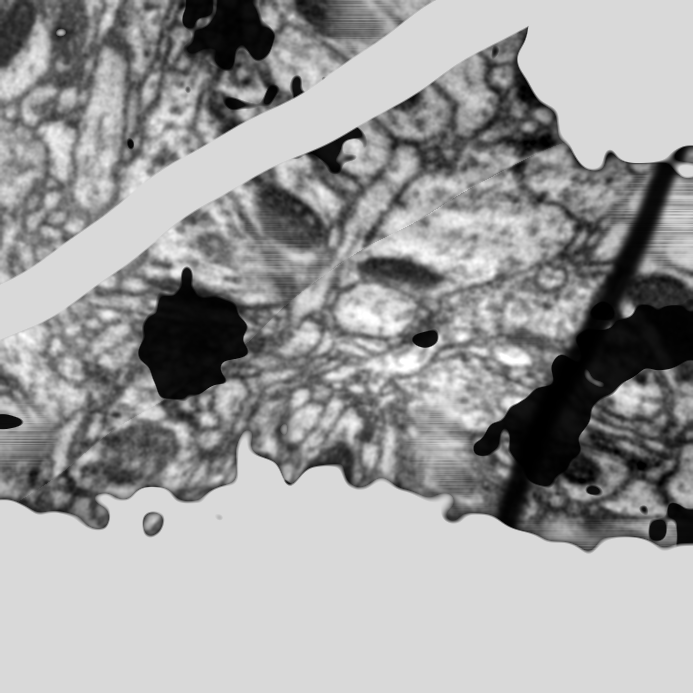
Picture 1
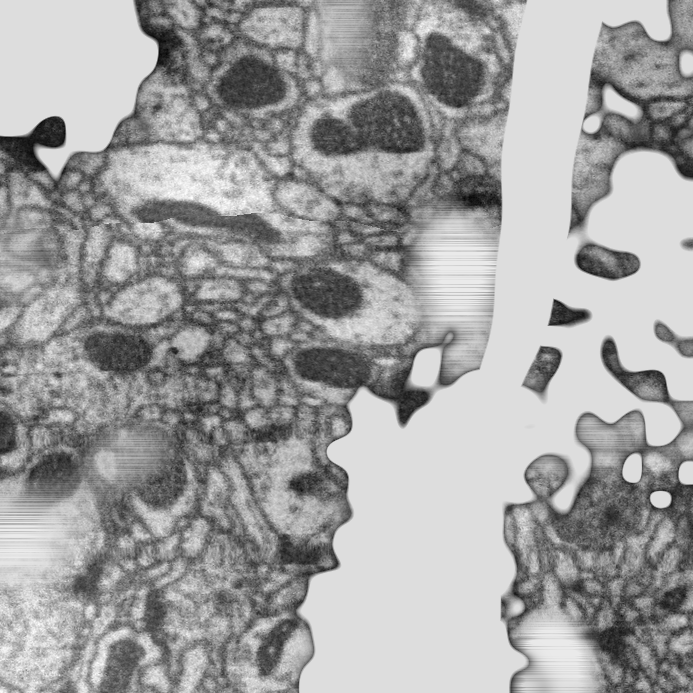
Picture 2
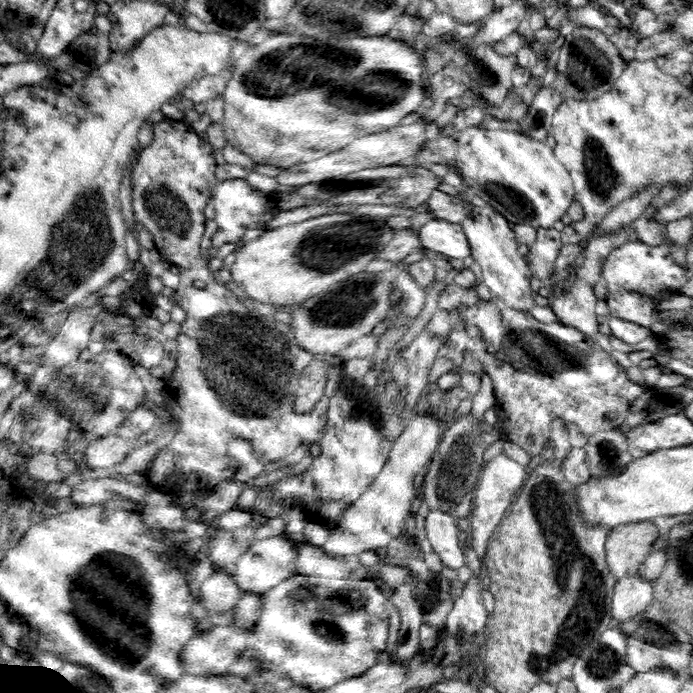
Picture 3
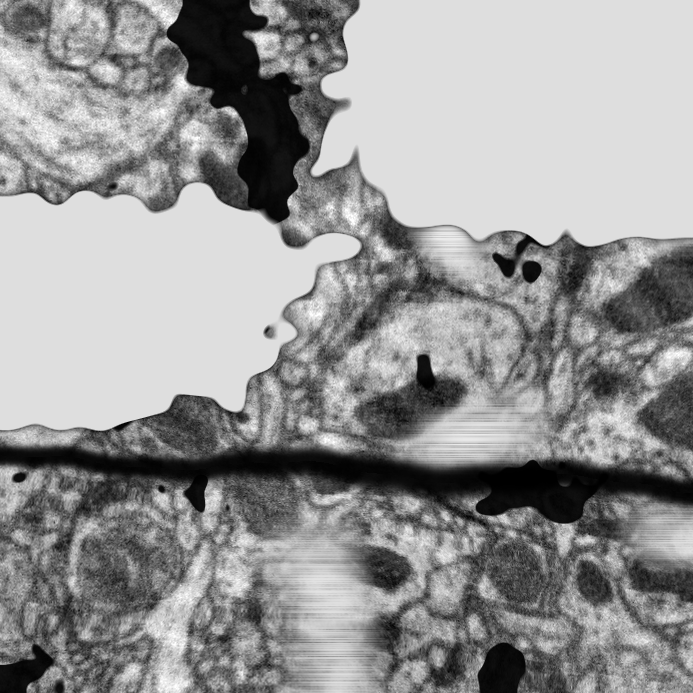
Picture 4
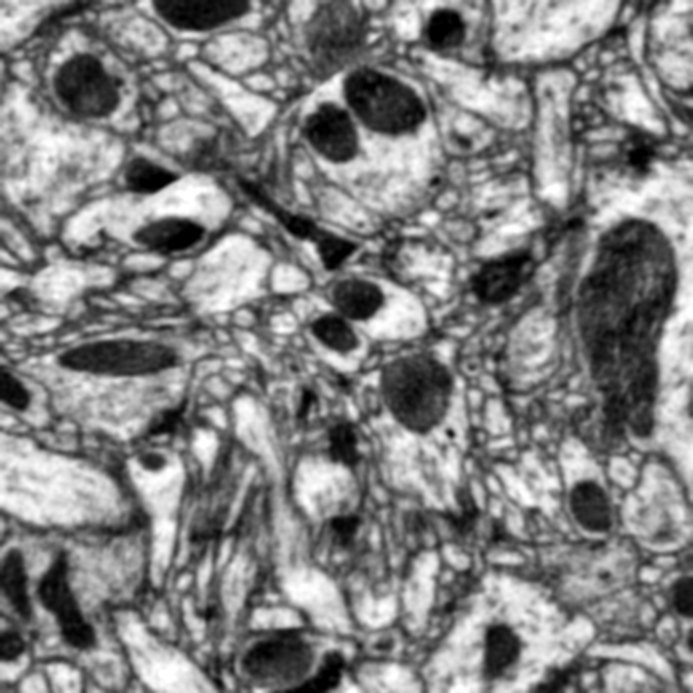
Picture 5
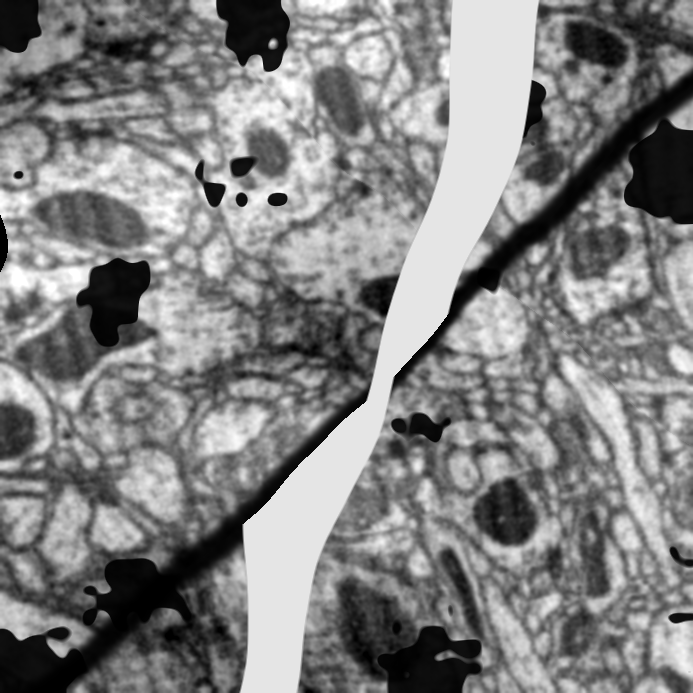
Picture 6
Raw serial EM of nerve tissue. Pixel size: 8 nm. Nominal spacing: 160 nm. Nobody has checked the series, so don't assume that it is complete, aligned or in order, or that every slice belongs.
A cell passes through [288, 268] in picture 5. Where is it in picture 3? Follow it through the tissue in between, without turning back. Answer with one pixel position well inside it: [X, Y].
[447, 240]

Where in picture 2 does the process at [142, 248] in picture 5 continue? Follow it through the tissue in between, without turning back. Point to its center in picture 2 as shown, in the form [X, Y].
[215, 192]

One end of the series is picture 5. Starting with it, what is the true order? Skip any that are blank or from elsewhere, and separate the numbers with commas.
5, 3, 2, 4, 6, 1

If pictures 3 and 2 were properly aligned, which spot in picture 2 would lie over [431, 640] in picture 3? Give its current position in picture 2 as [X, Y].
[163, 664]

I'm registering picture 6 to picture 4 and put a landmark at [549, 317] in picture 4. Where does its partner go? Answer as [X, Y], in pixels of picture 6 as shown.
[244, 238]

